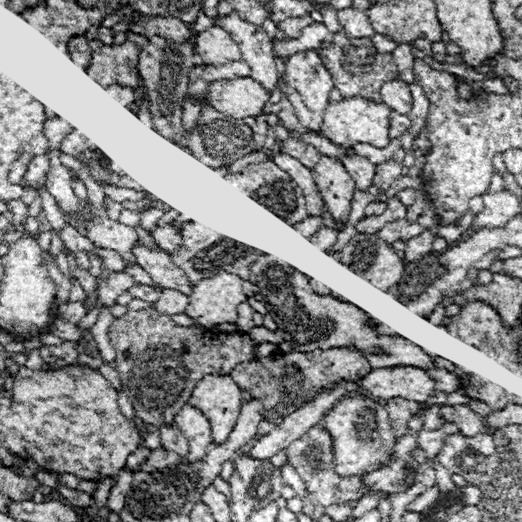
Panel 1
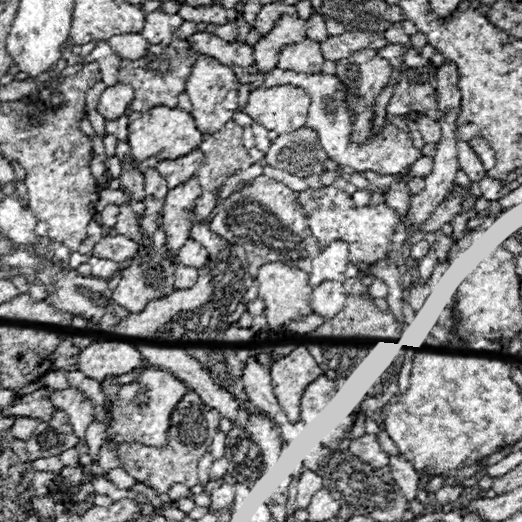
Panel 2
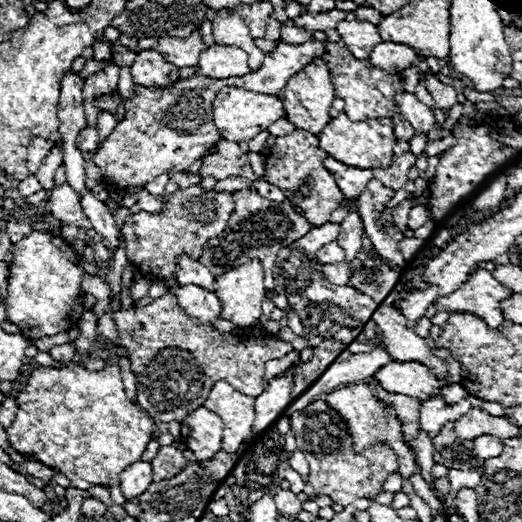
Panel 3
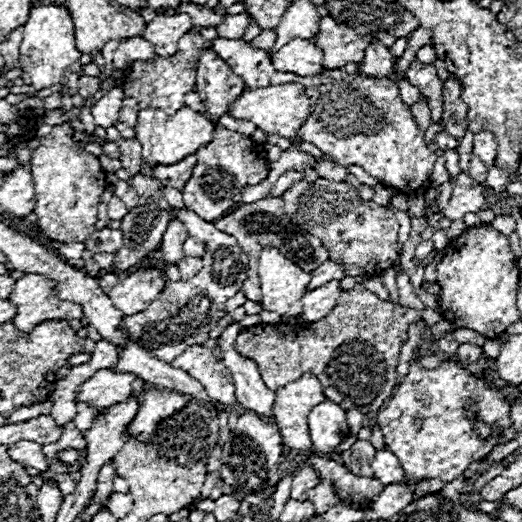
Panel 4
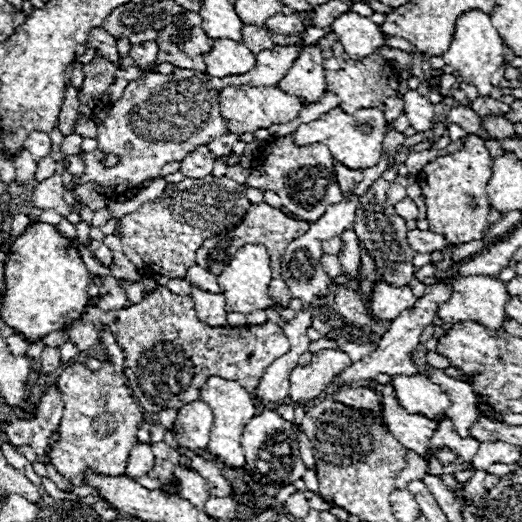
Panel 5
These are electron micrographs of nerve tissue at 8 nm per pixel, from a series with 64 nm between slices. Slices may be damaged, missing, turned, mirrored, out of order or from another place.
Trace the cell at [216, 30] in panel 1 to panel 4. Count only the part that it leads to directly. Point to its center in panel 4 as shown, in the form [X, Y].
[301, 57]

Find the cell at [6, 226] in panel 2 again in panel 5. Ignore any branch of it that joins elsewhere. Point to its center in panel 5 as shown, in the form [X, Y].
[507, 191]

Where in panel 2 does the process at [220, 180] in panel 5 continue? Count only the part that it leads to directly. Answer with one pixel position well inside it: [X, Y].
[330, 215]

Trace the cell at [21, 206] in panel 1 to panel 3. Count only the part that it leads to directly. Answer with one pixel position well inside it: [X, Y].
[30, 186]

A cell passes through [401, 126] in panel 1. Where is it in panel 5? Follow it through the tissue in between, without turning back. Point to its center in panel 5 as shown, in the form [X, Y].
[394, 108]

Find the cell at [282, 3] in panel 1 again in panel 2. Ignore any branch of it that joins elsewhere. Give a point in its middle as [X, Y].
[216, 15]

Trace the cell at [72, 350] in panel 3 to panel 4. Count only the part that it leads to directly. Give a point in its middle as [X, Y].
[466, 352]

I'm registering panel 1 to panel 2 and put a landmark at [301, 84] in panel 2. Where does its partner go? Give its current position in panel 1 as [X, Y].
[221, 74]

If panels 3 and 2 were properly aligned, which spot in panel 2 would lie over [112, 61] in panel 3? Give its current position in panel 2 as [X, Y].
[406, 58]

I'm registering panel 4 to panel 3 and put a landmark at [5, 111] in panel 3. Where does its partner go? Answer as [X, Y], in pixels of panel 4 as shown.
[520, 108]

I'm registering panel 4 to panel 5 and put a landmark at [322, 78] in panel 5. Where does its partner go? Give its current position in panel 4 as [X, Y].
[199, 78]

